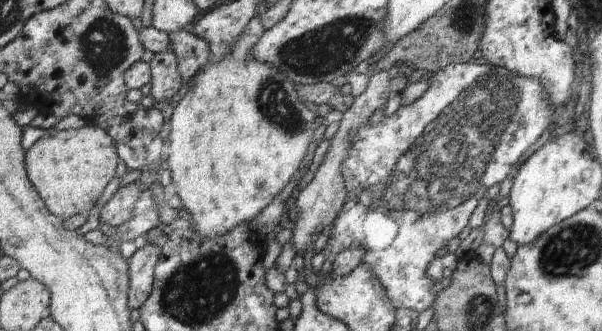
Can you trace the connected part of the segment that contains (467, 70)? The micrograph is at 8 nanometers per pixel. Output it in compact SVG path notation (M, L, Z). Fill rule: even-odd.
M488 61L485 64L477 64L469 62L467 64L448 65L445 69L438 71L431 79L431 85L415 103L409 106L401 106L388 118L371 125L369 122L365 124L357 132L356 142L352 147L350 156L344 161L342 166L343 175L346 181L348 198L345 207L341 209L339 215L331 228L331 235L324 249L325 257L331 255L331 261L349 246L361 246L365 248L364 262L370 265L370 268L381 279L385 289L388 291L389 297L392 299L396 308L414 309L421 313L424 309L433 306L438 293L443 289L444 283L438 279L431 279L427 275L428 265L439 255L441 249L445 249L449 245L451 239L455 239L457 235L461 235L461 231L469 225L469 219L479 203L479 199L487 193L487 189L495 183L501 183L509 175L509 171L513 169L515 163L519 163L519 159L527 153L527 149L533 147L537 137L541 135L541 131L545 131L549 123L549 105L547 105L547 94L542 83L533 76L524 76L517 72L511 71L509 68L493 65Z

